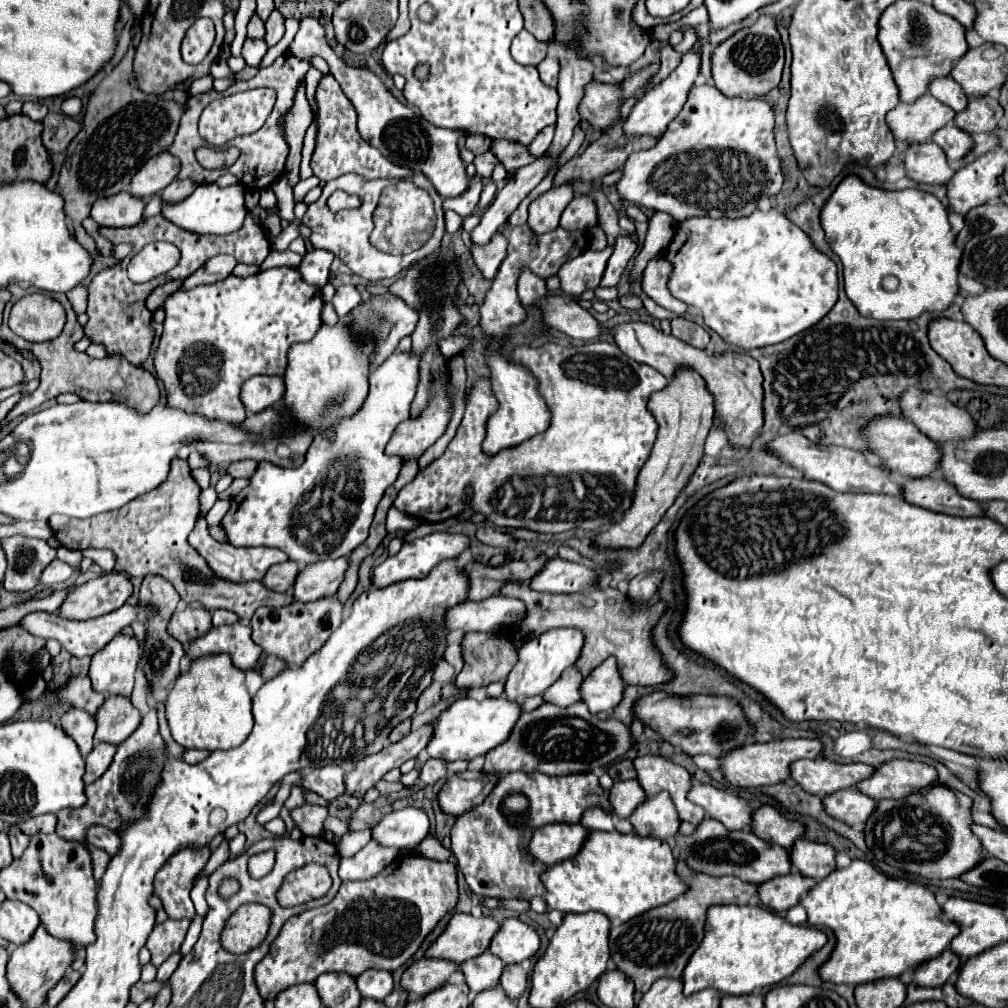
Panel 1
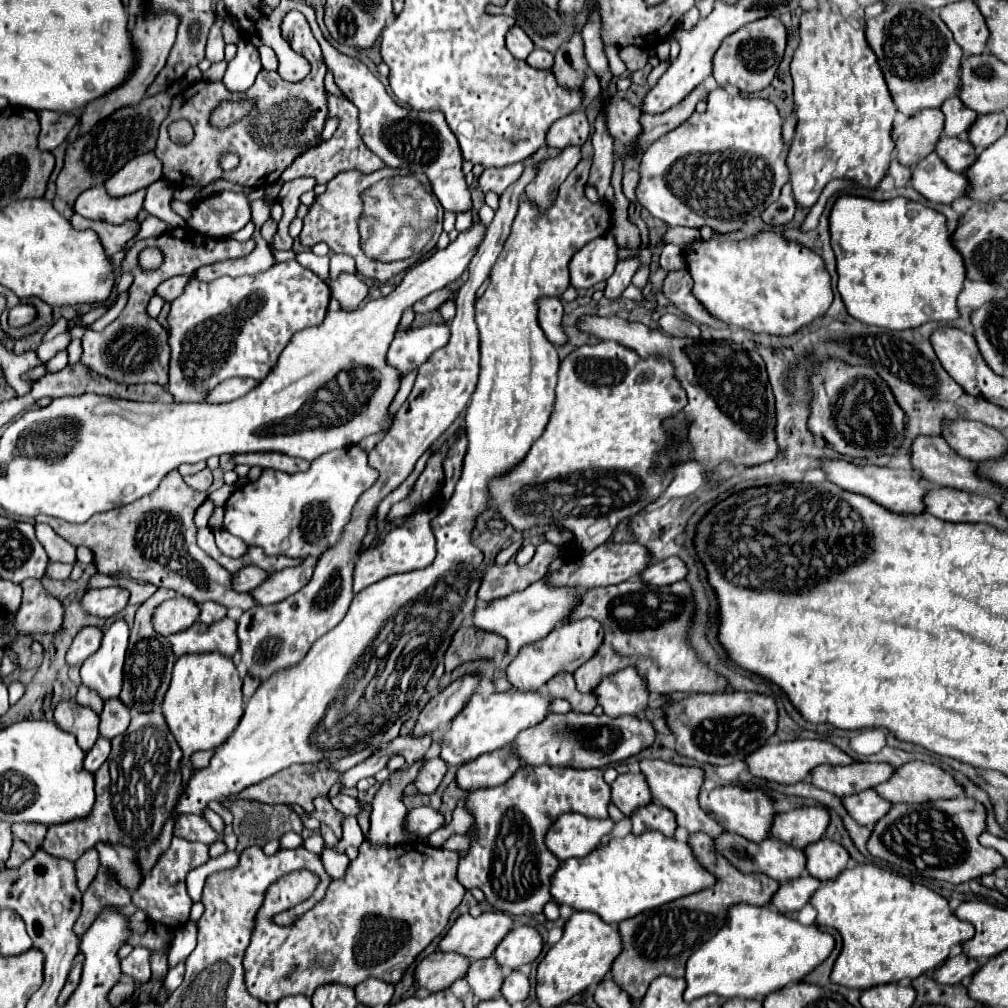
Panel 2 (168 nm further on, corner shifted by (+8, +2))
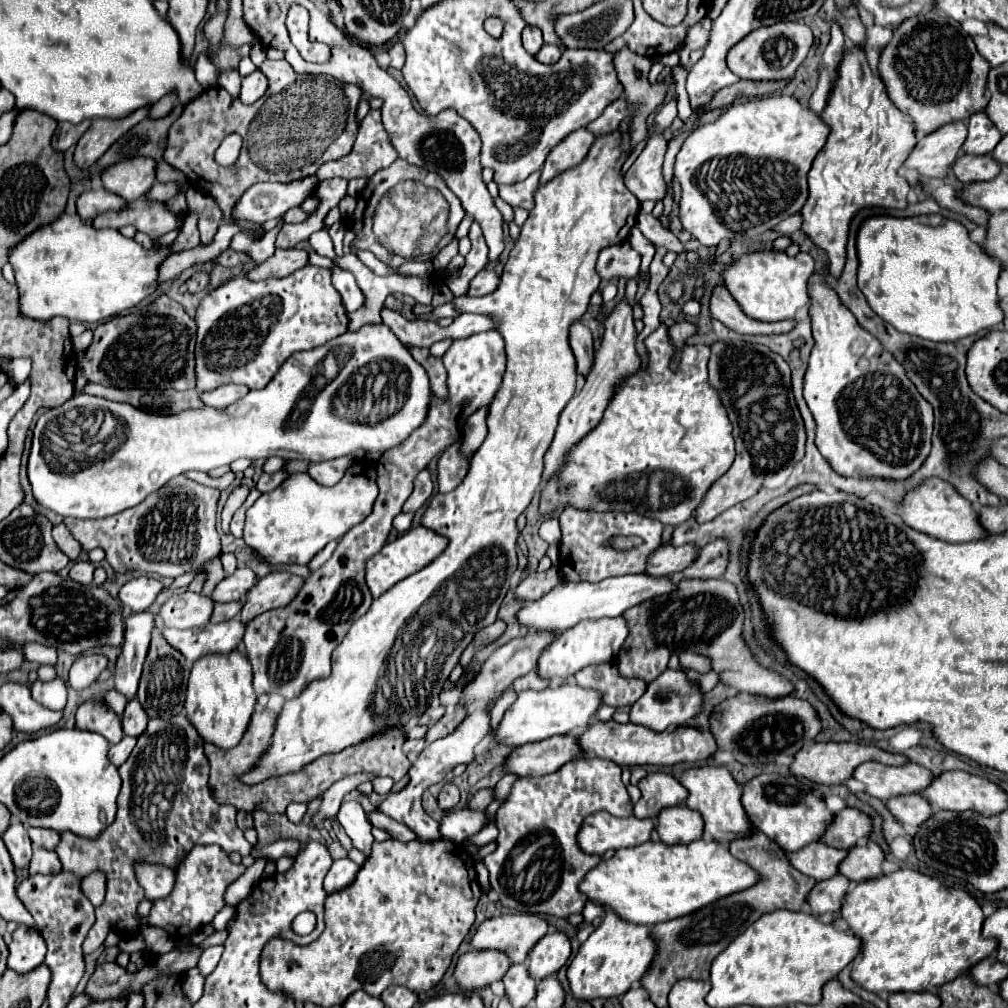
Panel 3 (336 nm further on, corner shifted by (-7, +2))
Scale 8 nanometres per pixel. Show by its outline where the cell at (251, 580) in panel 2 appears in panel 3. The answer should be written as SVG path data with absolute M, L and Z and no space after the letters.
M243 567L243 569L237 569L233 575L225 577L213 591L211 599L213 601L219 601L219 603L227 603L227 601L239 601L243 599L249 589L257 583L257 575L249 569L249 567Z

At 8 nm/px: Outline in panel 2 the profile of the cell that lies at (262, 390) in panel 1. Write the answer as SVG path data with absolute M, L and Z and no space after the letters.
M240 377L226 379L224 383L216 385L212 391L208 391L206 399L208 399L208 403L228 403L228 401L234 401L234 399L246 395L256 385L258 385L258 381L254 381L254 379L240 379Z

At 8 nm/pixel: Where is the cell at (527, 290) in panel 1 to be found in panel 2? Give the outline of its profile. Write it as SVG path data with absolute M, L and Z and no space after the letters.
M540 299L540 327L544 329L546 337L556 345L562 347L566 345L568 337L562 329L562 315L564 315L564 307L560 303L560 299Z

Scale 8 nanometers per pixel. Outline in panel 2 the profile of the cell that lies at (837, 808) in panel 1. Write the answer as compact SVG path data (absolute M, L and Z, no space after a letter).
M862 791L860 795L852 795L844 799L844 805L860 825L868 827L874 827L892 809L892 803L880 797L876 791Z

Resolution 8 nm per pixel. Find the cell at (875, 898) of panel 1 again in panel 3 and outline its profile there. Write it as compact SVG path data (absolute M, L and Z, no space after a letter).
M897 869L897 871L891 873L891 875L881 875L881 877L865 879L863 883L857 883L855 887L851 887L851 889L847 891L847 895L845 895L843 903L841 903L841 917L849 923L849 929L853 931L853 935L861 939L861 959L853 965L853 969L851 969L851 979L853 979L857 985L861 985L863 989L873 991L873 993L877 993L877 991L887 991L887 993L897 993L897 991L933 991L933 987L939 987L939 985L943 985L943 983L947 983L947 981L953 981L953 979L959 975L959 971L973 967L977 961L985 959L985 957L987 957L991 951L995 951L995 947L997 947L997 941L995 941L995 939L987 939L987 937L981 935L981 925L983 925L985 915L983 915L981 907L977 905L977 901L975 901L971 895L967 895L967 893L961 891L961 889L945 887L941 881L919 873L919 871L913 871L913 869Z

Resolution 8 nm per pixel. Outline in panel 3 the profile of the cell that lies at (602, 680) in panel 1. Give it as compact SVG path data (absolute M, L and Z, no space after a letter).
M663 671L655 681L647 685L647 691L631 705L629 721L637 725L645 725L655 731L665 731L669 725L685 725L693 719L701 709L699 689L691 685L691 681L681 671Z

